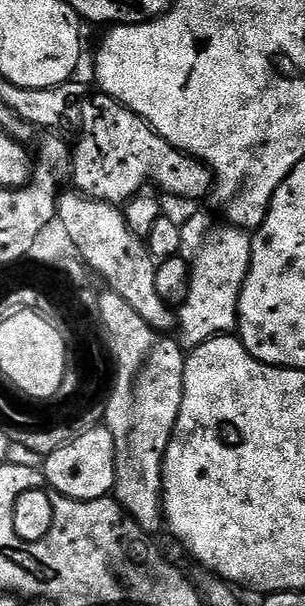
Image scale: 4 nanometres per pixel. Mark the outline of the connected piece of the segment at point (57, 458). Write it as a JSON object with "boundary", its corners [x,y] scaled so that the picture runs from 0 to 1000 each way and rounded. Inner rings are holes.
{"boundary":[[[341,701],[295,703],[259,710],[259,718],[223,723],[190,741],[144,757],[144,782],[161,809],[180,817],[207,817],[249,827],[315,827],[344,823],[374,809],[380,794],[380,728],[367,728],[367,715]]]}

